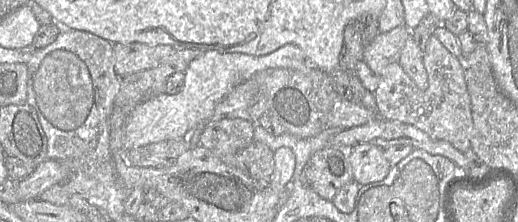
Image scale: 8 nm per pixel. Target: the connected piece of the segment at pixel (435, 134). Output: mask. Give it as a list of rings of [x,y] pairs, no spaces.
[[[431,36],[423,52],[423,62],[428,75],[426,90],[418,88],[399,63],[391,63],[383,70],[378,88],[373,93],[378,116],[387,121],[412,125],[432,139],[449,142],[465,153],[471,149],[473,119],[470,95],[459,58],[452,55],[435,36]]]

